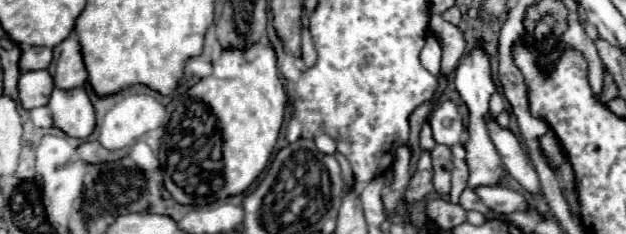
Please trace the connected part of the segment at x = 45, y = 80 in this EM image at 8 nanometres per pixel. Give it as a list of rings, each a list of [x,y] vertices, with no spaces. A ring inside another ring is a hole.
[[[47,70],[23,72],[19,78],[19,98],[25,110],[33,110],[37,106],[45,106],[53,92],[55,84]]]

